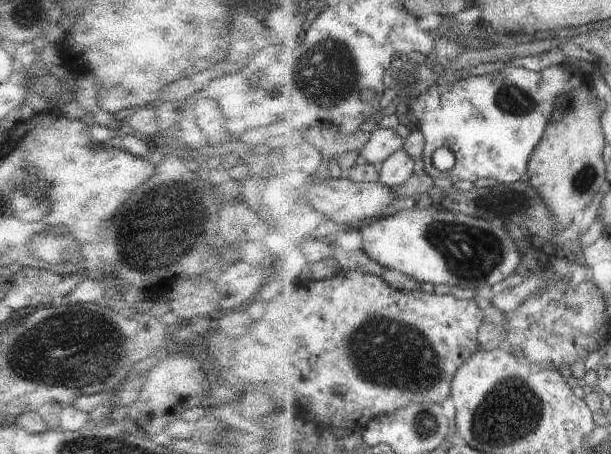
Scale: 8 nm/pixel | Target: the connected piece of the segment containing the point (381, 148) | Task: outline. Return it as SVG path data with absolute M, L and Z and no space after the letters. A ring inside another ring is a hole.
M377 128L370 137L368 144L359 152L361 161L381 166L383 162L403 148L404 138L396 129Z

